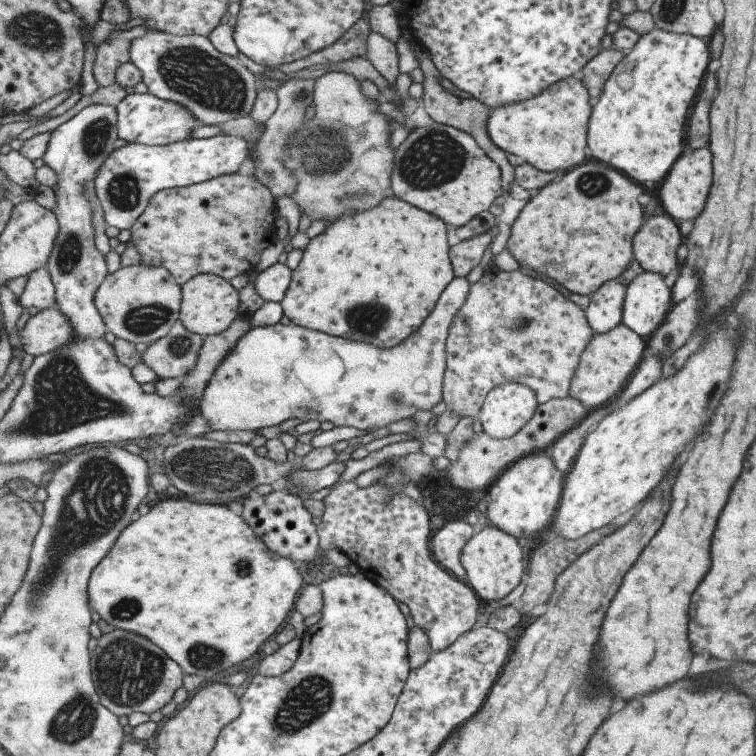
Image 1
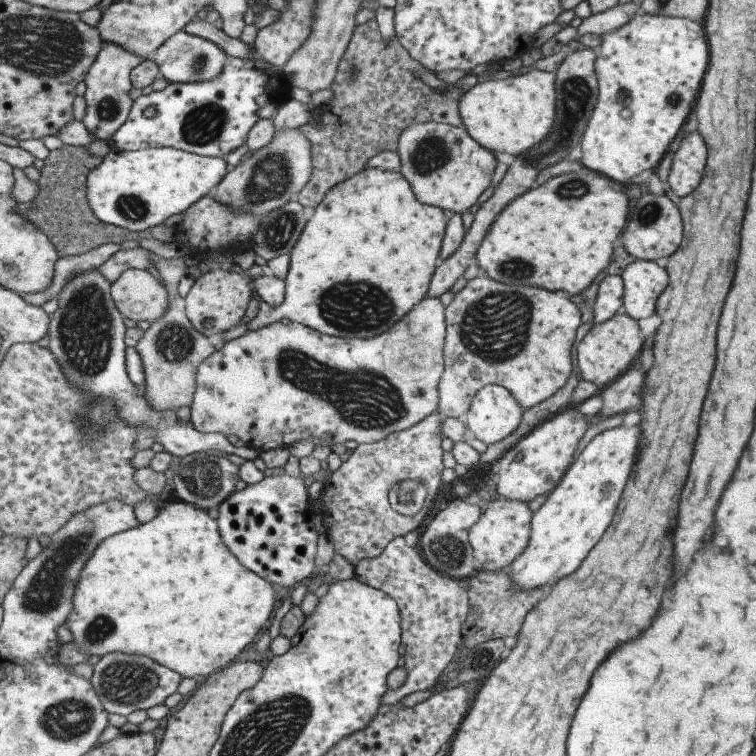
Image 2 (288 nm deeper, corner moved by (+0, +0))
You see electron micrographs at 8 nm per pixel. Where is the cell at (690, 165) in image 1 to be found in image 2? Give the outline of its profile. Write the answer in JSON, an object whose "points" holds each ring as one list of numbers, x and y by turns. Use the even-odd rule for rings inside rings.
{"points":[[689,132,681,138,673,158,671,158,671,170,667,176,669,188,677,196,689,194,701,180,703,166,705,166,705,144,697,132]]}

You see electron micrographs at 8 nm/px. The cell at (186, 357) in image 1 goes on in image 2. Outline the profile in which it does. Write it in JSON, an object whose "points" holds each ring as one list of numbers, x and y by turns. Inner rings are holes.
{"points":[[153,254,153,266,159,270,165,286,173,294,173,304,169,312,157,320,143,336,143,340,137,344,137,352,145,364,145,374,147,374,147,396,153,400,153,404,161,410,169,408,183,408,183,406,193,406,195,402,195,392,199,388,197,376,199,368,207,362,211,354,215,354,215,346,209,342,207,336,203,336,189,320,187,316,187,298,181,298,177,292,181,276,185,276,187,270,187,258,171,258,165,260,157,254]]}

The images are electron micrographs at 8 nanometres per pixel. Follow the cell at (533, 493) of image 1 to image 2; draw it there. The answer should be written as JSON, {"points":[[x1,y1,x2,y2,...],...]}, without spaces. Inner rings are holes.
{"points":[[573,404,569,406,569,410,559,412,535,426,525,438,521,438,495,462,493,470,497,474,497,496,511,502,529,504,537,496,549,494,559,484,559,480,563,480,563,474,571,466,577,444,587,432,587,428,587,420,583,420,581,412,577,412]]}

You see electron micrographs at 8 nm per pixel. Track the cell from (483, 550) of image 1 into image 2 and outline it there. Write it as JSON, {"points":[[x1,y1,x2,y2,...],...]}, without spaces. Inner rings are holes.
{"points":[[495,498,493,502,489,502,485,512,479,516,479,520,469,530,469,546,473,550,475,568,485,574,505,570,507,564,511,564,527,546,531,516,533,514,529,510,529,504,511,502,505,498]]}

